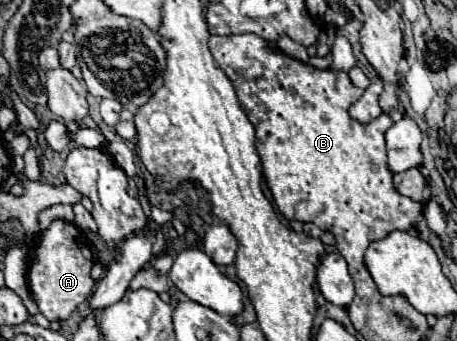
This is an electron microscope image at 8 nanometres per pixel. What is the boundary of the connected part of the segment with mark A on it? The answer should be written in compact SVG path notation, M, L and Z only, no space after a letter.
M65 204L51 206L39 214L39 228L43 234L35 248L35 258L27 272L27 280L29 280L33 300L39 306L39 312L49 322L69 318L79 308L79 304L83 304L89 298L95 286L91 278L93 254L81 230L75 224L71 224L73 218L75 216L71 206Z

